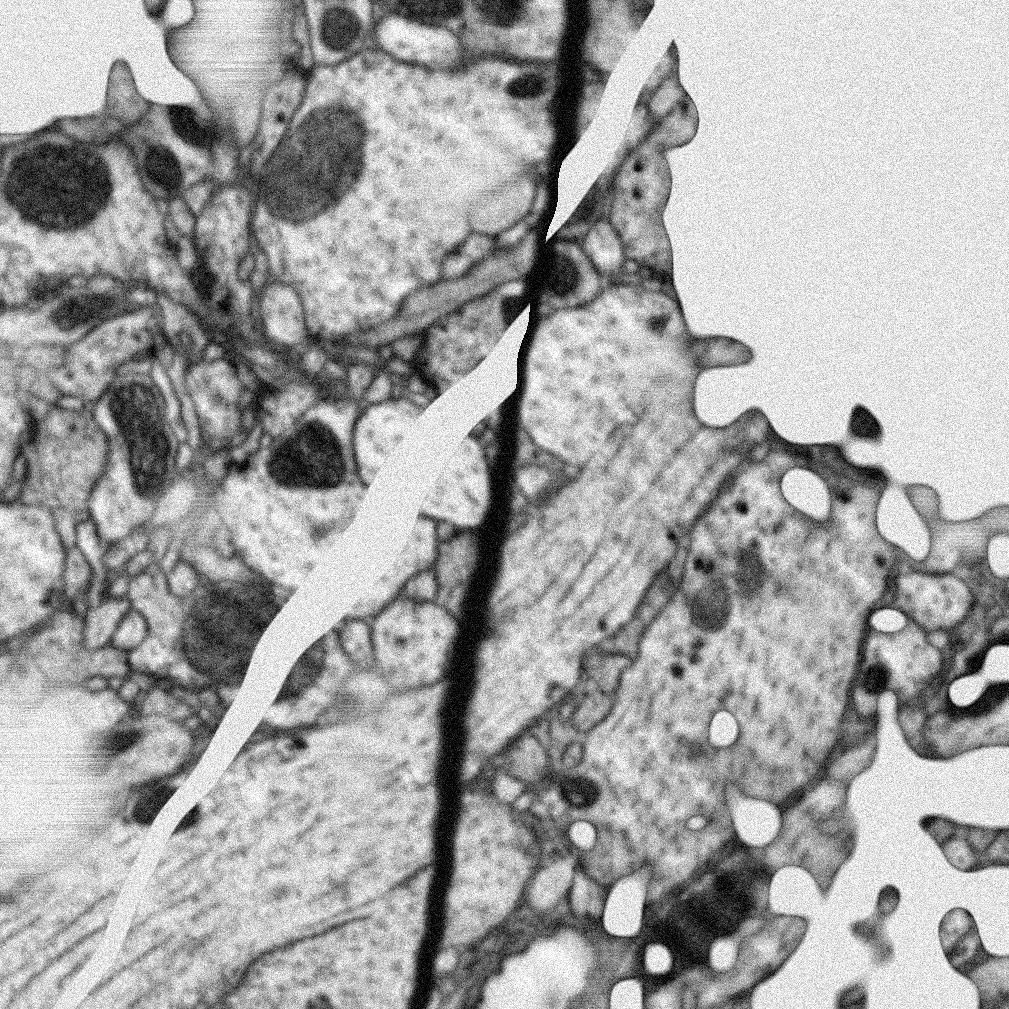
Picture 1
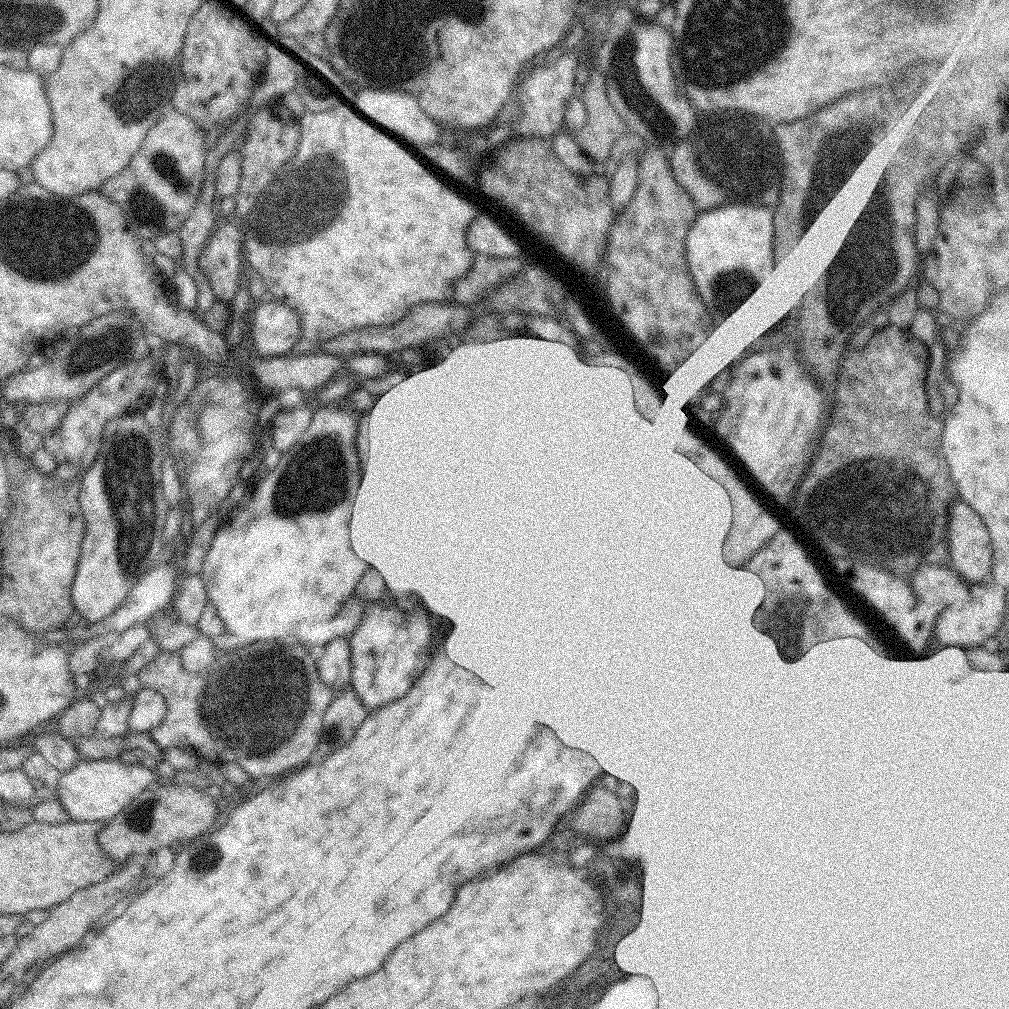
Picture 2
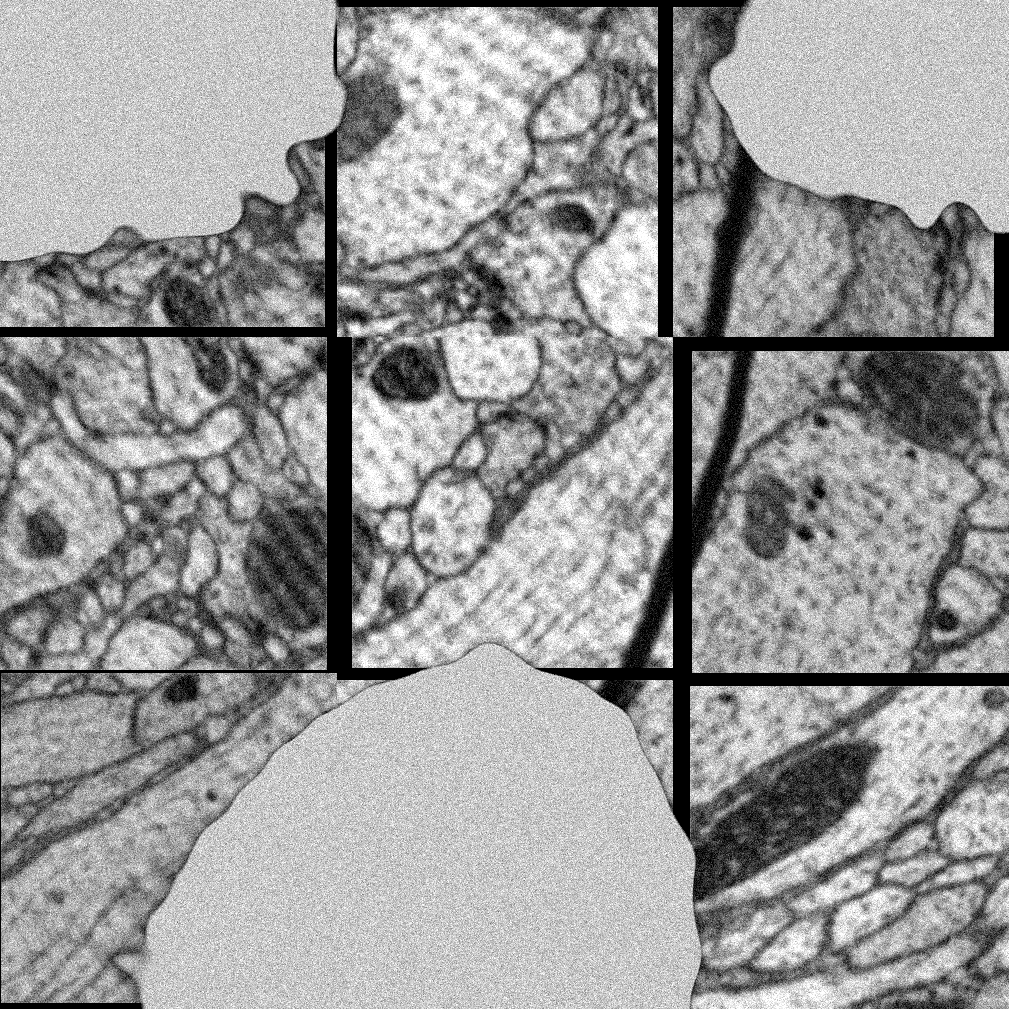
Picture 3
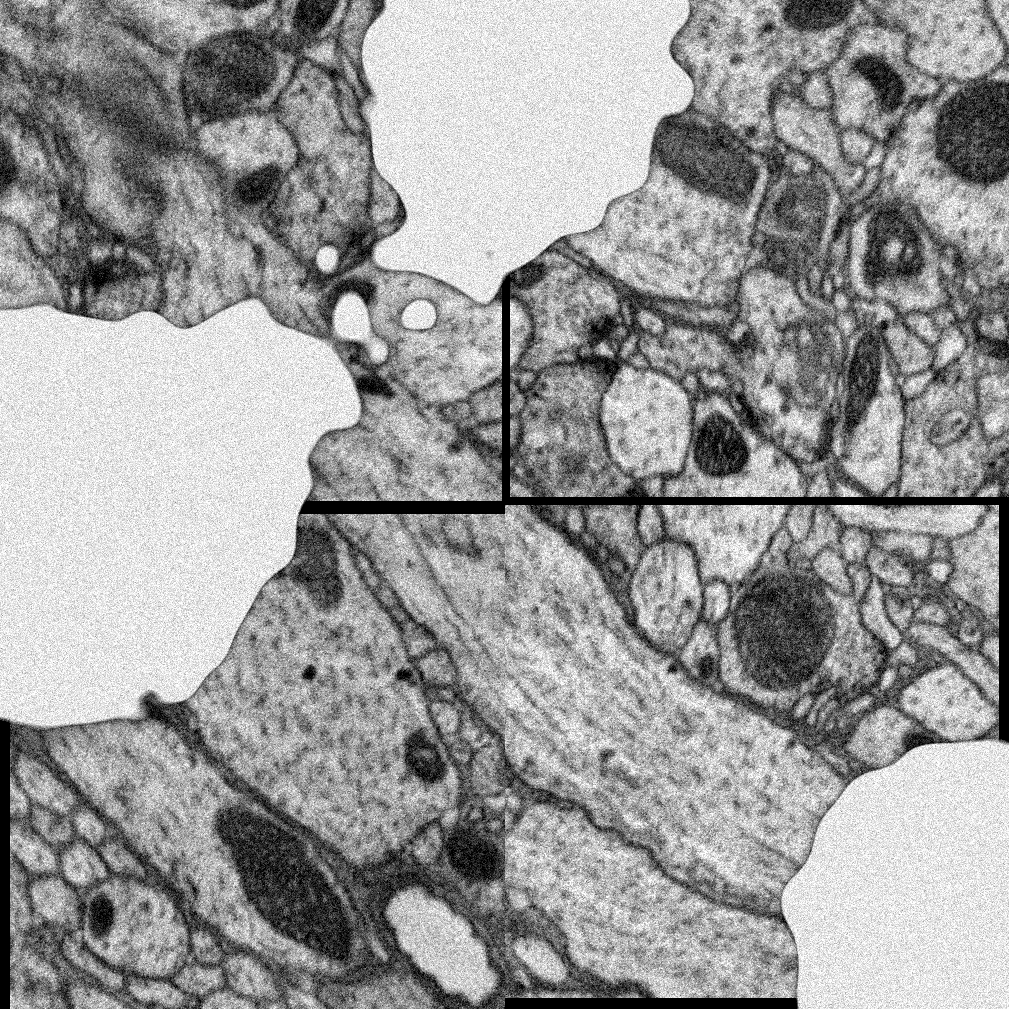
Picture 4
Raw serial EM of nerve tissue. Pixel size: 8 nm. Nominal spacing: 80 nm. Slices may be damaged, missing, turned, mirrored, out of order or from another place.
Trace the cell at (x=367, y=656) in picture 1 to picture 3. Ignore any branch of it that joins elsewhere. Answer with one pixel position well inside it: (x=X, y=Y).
(x=395, y=531)

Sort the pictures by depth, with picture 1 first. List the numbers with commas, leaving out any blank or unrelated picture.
1, 2, 3, 4

